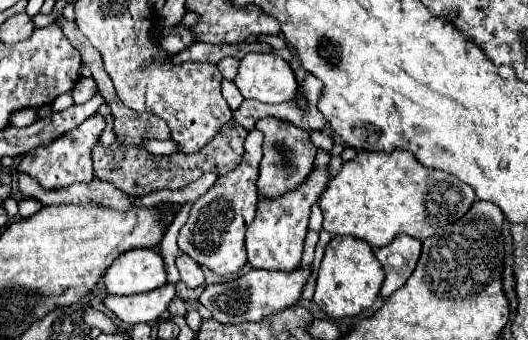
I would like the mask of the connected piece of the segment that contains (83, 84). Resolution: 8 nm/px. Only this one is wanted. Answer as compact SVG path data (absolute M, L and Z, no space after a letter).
M80 78L74 86L74 102L84 104L86 100L90 100L90 96L94 96L94 90L98 90L98 88L92 78Z

